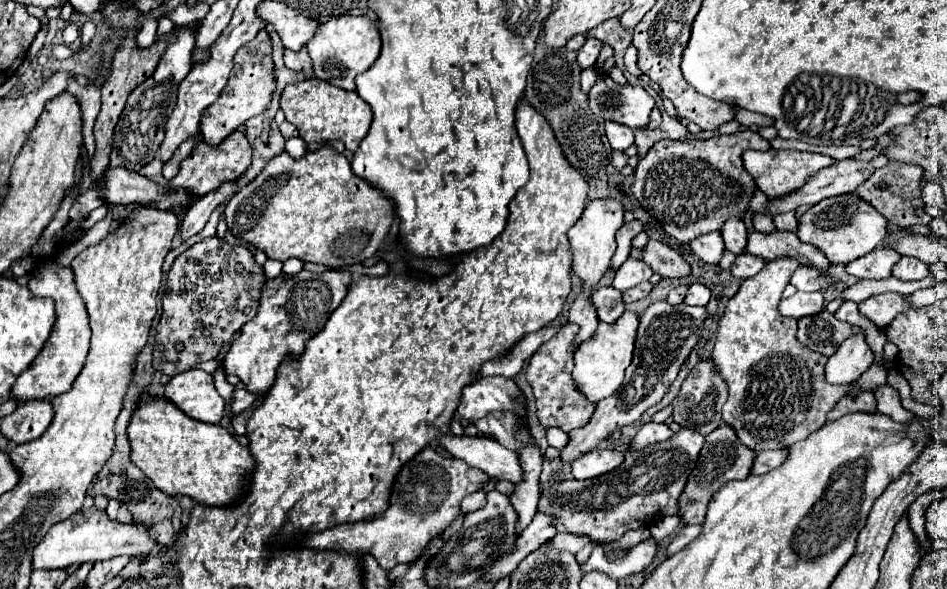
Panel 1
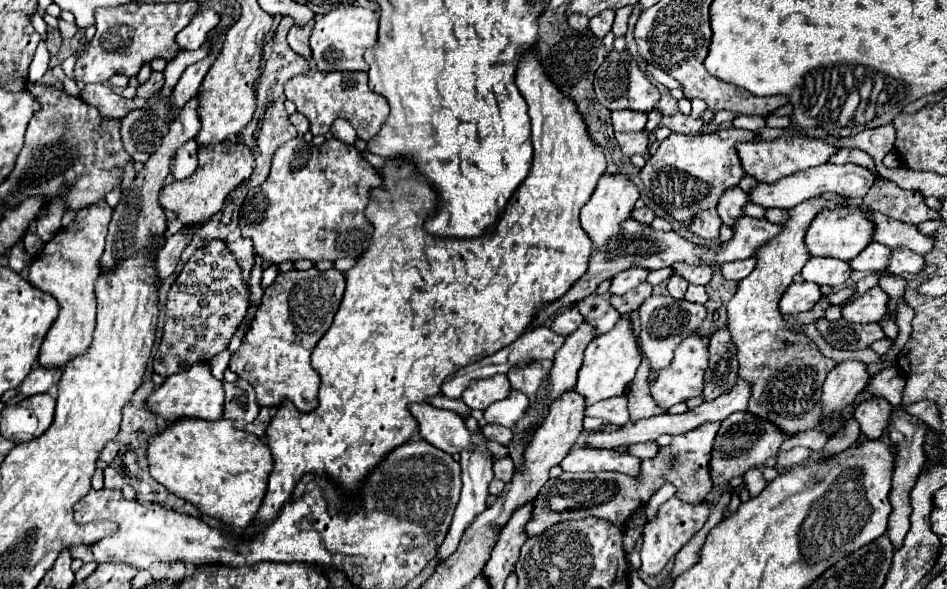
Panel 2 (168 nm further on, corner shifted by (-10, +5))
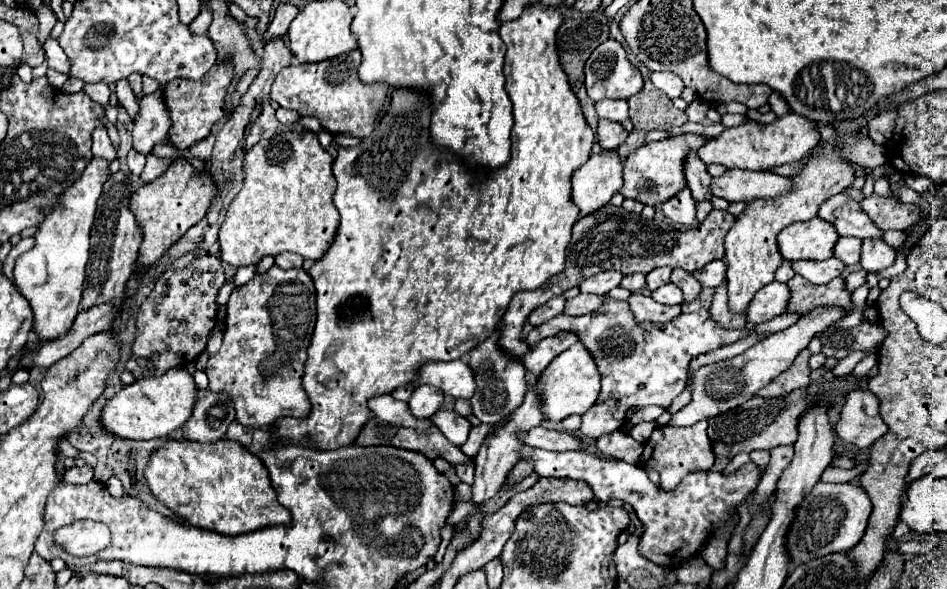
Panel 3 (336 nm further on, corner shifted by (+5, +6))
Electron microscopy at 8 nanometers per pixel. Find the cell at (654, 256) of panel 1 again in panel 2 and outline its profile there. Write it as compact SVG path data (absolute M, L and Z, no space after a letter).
M677 262L673 266L673 272L681 274L689 284L701 284L701 286L707 286L711 276L713 276L713 268L711 266L687 266L687 264L681 264Z

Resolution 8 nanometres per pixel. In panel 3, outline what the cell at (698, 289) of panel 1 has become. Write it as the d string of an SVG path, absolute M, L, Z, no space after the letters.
M672 283L662 285L660 289L656 289L656 293L652 293L652 297L658 303L666 303L666 305L674 305L674 303L684 303L684 295L680 293L680 289Z

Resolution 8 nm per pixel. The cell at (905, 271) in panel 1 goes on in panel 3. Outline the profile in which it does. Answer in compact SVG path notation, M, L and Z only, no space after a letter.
M872 239L862 241L860 265L864 267L864 271L870 273L870 271L886 269L894 263L894 257L896 257L896 251L884 241L872 241Z

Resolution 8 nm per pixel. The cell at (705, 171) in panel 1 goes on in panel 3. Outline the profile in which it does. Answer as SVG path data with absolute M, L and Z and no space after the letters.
M684 133L684 135L674 135L662 141L652 141L642 145L640 149L636 149L636 153L630 153L624 165L624 187L620 189L620 193L626 199L634 199L640 201L644 205L652 205L652 207L660 207L664 201L668 201L668 197L676 197L676 193L680 193L680 189L686 187L684 181L684 157L690 151L698 151L700 145L704 145L708 141L708 137L704 135L696 135L696 133Z

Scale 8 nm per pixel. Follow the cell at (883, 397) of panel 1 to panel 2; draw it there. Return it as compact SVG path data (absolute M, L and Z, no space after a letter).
M901 406L899 410L893 412L891 416L891 424L889 424L889 440L891 440L891 448L893 448L893 456L895 456L895 462L893 462L893 486L891 486L891 492L889 492L889 502L893 506L893 512L889 514L889 526L887 526L887 536L893 544L895 550L901 548L901 542L905 538L905 534L909 532L909 514L911 514L911 504L909 504L909 492L911 488L915 486L915 480L917 476L921 474L923 466L925 466L925 452L923 452L923 440L925 440L925 434L929 432L931 428L927 424L923 424L921 420L909 416L905 412L905 406Z

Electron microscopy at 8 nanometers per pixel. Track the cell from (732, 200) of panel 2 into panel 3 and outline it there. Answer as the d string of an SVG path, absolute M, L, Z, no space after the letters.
M690 153L686 159L686 179L688 179L688 189L692 191L692 197L696 201L712 199L712 193L708 193L708 185L712 181L712 177L706 171L706 163L700 161L700 157L696 153Z

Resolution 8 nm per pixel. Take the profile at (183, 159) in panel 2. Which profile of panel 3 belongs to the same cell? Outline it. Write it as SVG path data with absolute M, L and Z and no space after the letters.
M150 153L150 155L146 157L146 167L144 167L142 175L140 175L142 181L150 183L150 181L154 181L156 177L164 175L166 169L168 169L168 165L172 165L172 159L168 159L168 157L158 157L158 155Z

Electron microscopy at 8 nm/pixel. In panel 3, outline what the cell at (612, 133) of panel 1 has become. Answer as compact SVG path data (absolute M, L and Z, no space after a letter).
M606 99L606 101L598 101L596 103L596 113L600 119L608 119L608 121L616 121L622 123L628 119L628 103L620 101L620 99Z

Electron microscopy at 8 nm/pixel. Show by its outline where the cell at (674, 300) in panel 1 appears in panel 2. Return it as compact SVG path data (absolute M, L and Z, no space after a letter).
M673 274L673 276L669 278L669 282L667 282L667 290L669 290L669 294L671 294L673 298L677 298L677 300L683 298L687 286L689 286L689 282L687 282L685 278L681 278L679 274Z

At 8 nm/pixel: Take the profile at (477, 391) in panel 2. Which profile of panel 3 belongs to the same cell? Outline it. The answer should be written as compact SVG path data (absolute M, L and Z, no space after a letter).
M432 361L420 369L420 377L416 385L434 385L442 389L446 395L452 395L454 399L472 399L472 393L476 391L474 373L470 371L470 365L464 361Z

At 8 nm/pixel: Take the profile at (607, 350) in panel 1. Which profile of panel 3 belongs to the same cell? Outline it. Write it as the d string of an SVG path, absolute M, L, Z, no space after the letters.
M578 341L560 357L556 357L540 377L540 393L542 393L542 413L550 421L562 421L568 415L584 415L598 399L600 393L600 371L592 361L592 355Z

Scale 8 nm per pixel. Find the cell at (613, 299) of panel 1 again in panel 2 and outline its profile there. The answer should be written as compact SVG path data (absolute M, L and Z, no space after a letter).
M609 292L603 296L591 294L591 296L577 302L577 308L583 314L583 320L595 328L595 338L609 332L621 316L617 310L611 310L609 298L611 298Z

